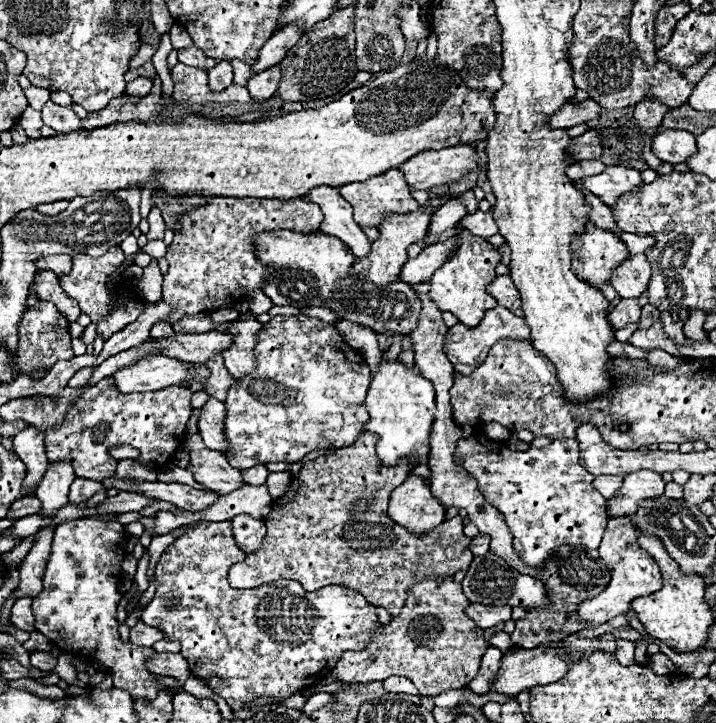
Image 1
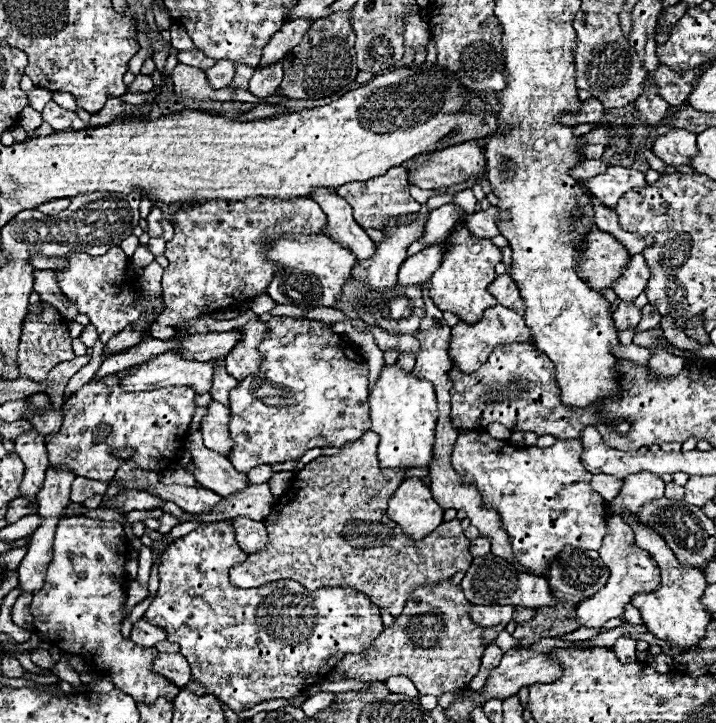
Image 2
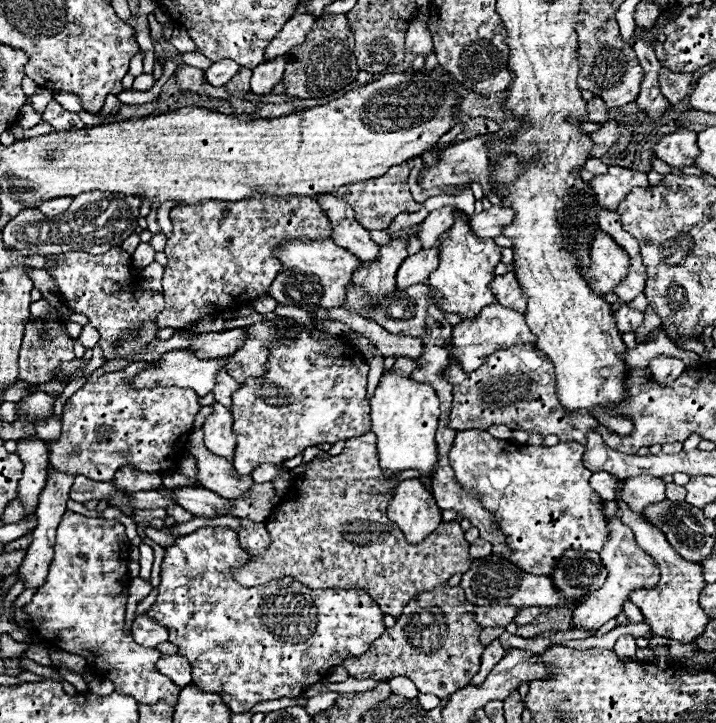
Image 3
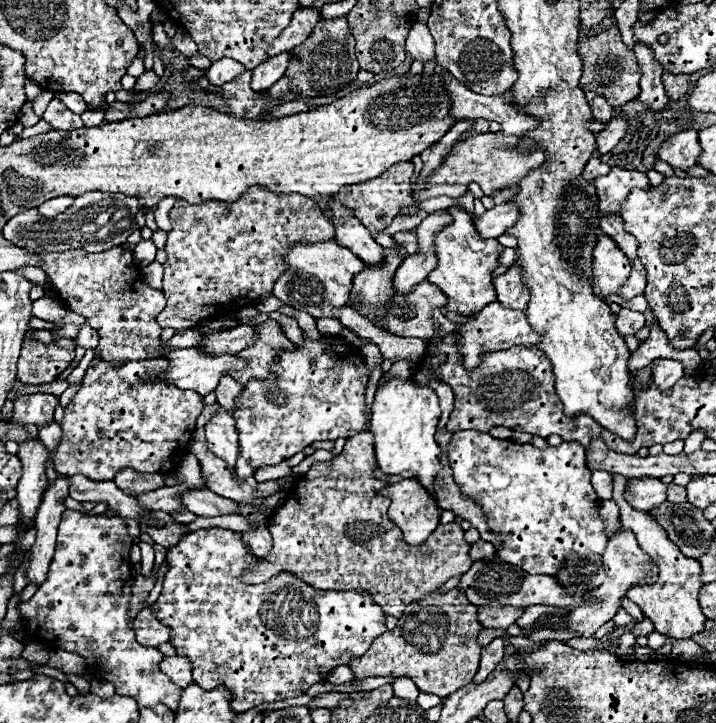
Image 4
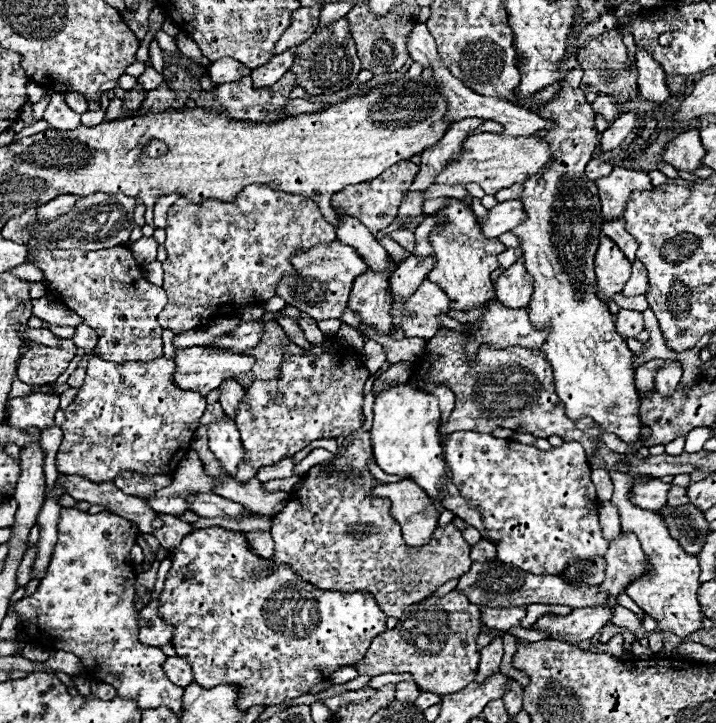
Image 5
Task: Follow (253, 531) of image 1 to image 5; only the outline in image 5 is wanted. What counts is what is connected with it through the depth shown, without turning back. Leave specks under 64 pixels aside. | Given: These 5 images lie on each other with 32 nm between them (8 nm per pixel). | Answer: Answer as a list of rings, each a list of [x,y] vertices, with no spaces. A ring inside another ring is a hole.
[[[250,532],[248,544],[262,558],[270,558],[274,554],[274,540],[268,532]]]

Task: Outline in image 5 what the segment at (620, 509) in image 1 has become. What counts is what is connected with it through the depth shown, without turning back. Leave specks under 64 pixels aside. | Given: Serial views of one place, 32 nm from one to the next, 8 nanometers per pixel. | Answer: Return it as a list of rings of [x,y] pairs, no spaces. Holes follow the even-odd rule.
[[[654,478],[646,484],[638,484],[632,490],[632,502],[644,510],[660,510],[666,504],[668,492],[670,492],[670,484],[664,484],[658,478]]]

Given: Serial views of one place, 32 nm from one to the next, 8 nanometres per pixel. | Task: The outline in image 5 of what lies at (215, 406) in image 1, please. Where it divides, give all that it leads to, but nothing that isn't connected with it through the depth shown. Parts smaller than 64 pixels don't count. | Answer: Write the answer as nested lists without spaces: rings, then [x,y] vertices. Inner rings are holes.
[[[222,418],[220,422],[210,424],[208,438],[210,438],[210,442],[208,442],[210,450],[214,452],[214,456],[222,464],[222,468],[230,476],[234,476],[238,472],[238,464],[244,458],[244,446],[240,440],[240,432],[234,426],[234,420]]]

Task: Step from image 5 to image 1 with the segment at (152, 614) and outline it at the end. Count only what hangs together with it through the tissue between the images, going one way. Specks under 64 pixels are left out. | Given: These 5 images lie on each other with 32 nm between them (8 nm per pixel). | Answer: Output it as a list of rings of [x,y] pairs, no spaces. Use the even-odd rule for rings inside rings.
[[[142,620],[130,630],[130,642],[136,646],[154,646],[158,640],[164,640],[164,638],[166,636],[158,628],[152,628]]]

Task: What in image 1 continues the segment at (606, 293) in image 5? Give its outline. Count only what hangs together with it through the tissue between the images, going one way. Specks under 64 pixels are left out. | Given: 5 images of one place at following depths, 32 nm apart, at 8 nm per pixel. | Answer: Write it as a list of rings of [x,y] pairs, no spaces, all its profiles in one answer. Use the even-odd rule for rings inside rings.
[[[594,224],[586,226],[584,234],[574,236],[572,250],[574,272],[594,288],[610,284],[610,276],[628,256],[628,248],[618,236]]]

